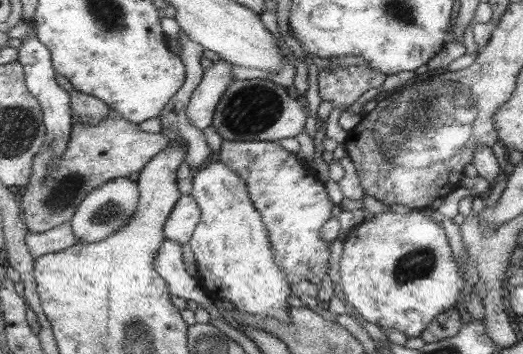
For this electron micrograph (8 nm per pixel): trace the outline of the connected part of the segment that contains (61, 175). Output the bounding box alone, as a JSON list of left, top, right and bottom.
[21,113,174,233]

